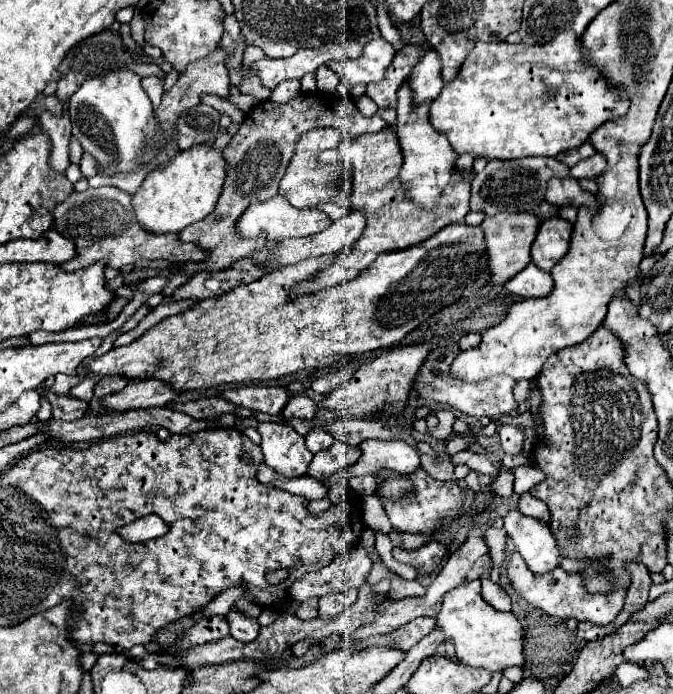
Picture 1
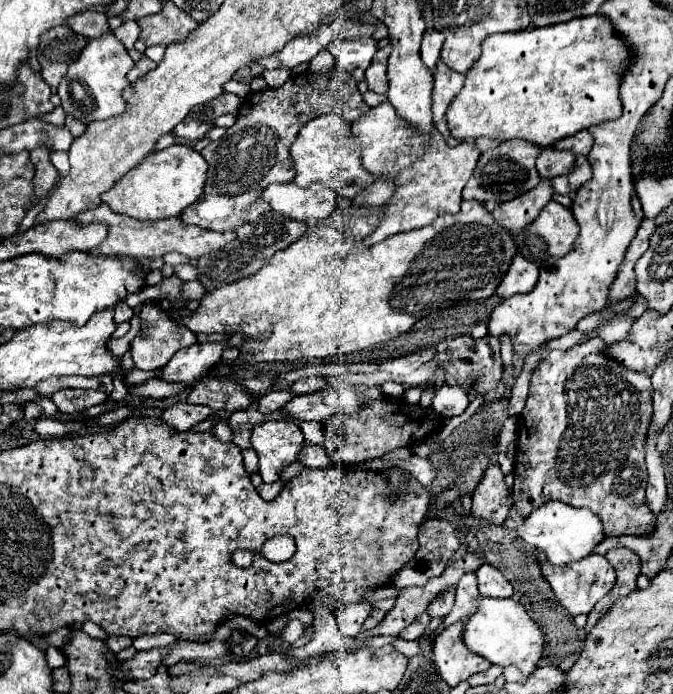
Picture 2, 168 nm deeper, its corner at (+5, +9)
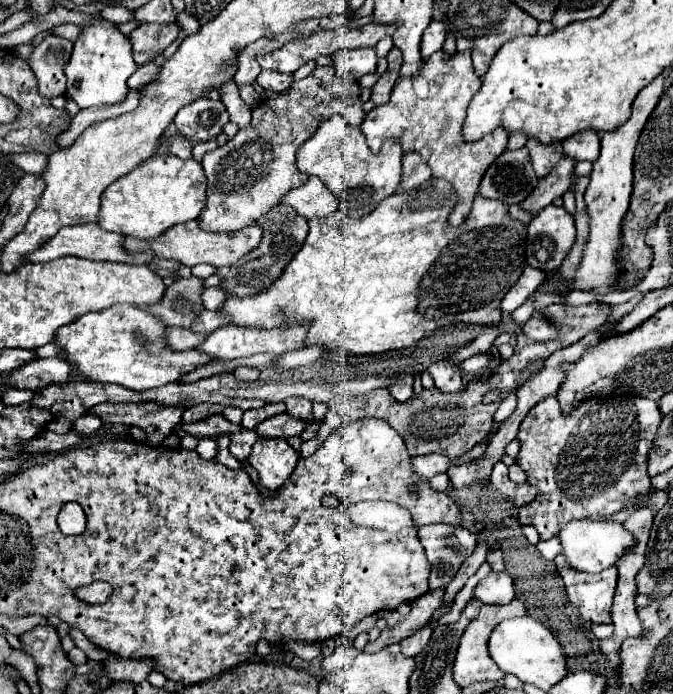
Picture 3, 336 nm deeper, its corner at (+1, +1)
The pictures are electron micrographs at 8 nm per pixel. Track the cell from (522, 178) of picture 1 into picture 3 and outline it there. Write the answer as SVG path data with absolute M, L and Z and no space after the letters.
M524 148L504 150L486 170L478 194L500 200L502 204L520 204L538 184L538 176Z

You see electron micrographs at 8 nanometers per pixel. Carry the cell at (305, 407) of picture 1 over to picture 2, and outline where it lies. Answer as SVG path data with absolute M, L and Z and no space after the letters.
M278 390L278 392L270 392L270 394L262 394L258 398L258 412L268 414L268 412L276 412L280 410L288 400L292 398L292 394L288 390Z

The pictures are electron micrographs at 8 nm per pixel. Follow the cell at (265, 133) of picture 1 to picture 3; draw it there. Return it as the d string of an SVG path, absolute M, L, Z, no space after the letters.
M332 64L316 66L310 76L294 80L284 94L262 100L262 104L252 110L254 120L224 146L208 152L202 160L208 178L208 200L198 218L200 228L206 232L228 234L256 224L260 216L278 206L288 190L302 186L308 176L298 172L296 152L316 132L320 122L334 114L342 114L350 126L360 126L366 116L358 82L340 78Z

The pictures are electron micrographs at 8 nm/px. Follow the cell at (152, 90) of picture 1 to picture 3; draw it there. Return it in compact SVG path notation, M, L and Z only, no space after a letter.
M148 62L148 64L140 66L140 68L138 68L138 70L136 70L136 72L130 76L130 80L128 80L128 88L138 90L138 88L142 88L144 84L152 82L152 80L156 78L158 70L160 70L160 66L156 66L154 62Z

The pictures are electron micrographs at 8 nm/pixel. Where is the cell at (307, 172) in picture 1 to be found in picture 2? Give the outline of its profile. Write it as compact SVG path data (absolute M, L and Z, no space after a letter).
M322 114L314 120L310 120L298 134L298 138L292 144L292 160L296 168L294 182L298 186L306 186L310 182L322 182L328 188L334 190L336 196L354 198L358 192L364 192L376 176L368 170L364 170L361 163L361 150L352 148L348 139L352 137L351 124L347 123L340 114Z

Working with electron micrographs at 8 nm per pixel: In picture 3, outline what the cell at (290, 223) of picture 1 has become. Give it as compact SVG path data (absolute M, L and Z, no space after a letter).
M308 178L306 184L286 192L282 204L292 206L306 220L324 218L338 208L336 196L326 188L326 184L322 184L320 178Z

